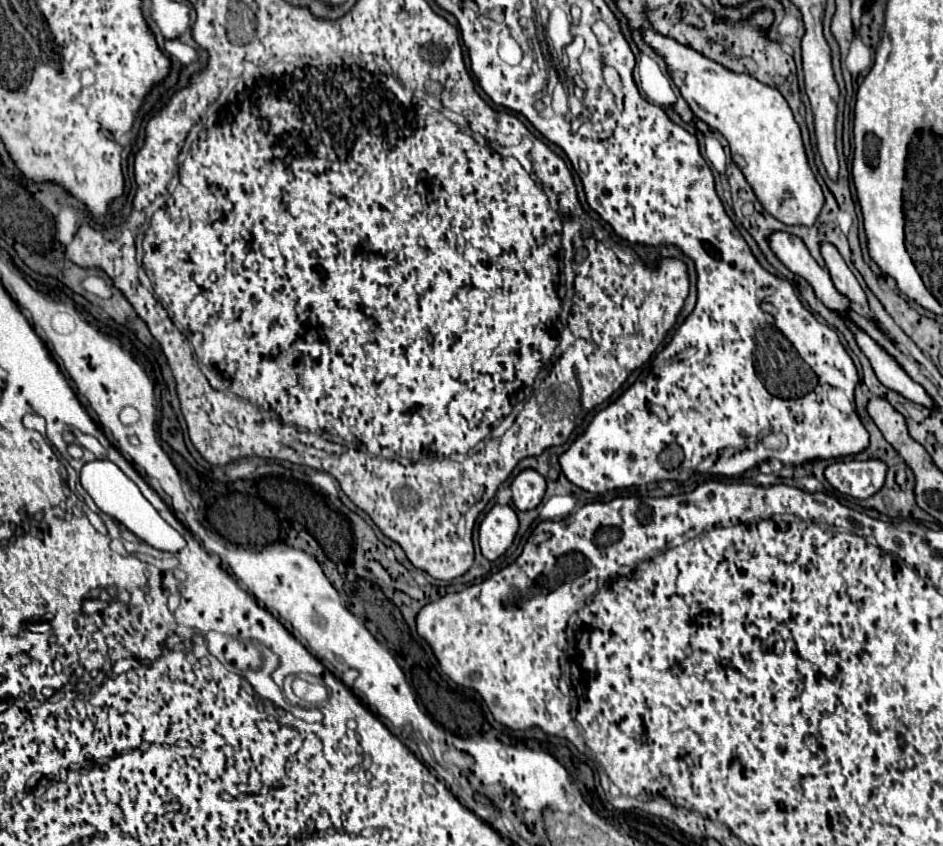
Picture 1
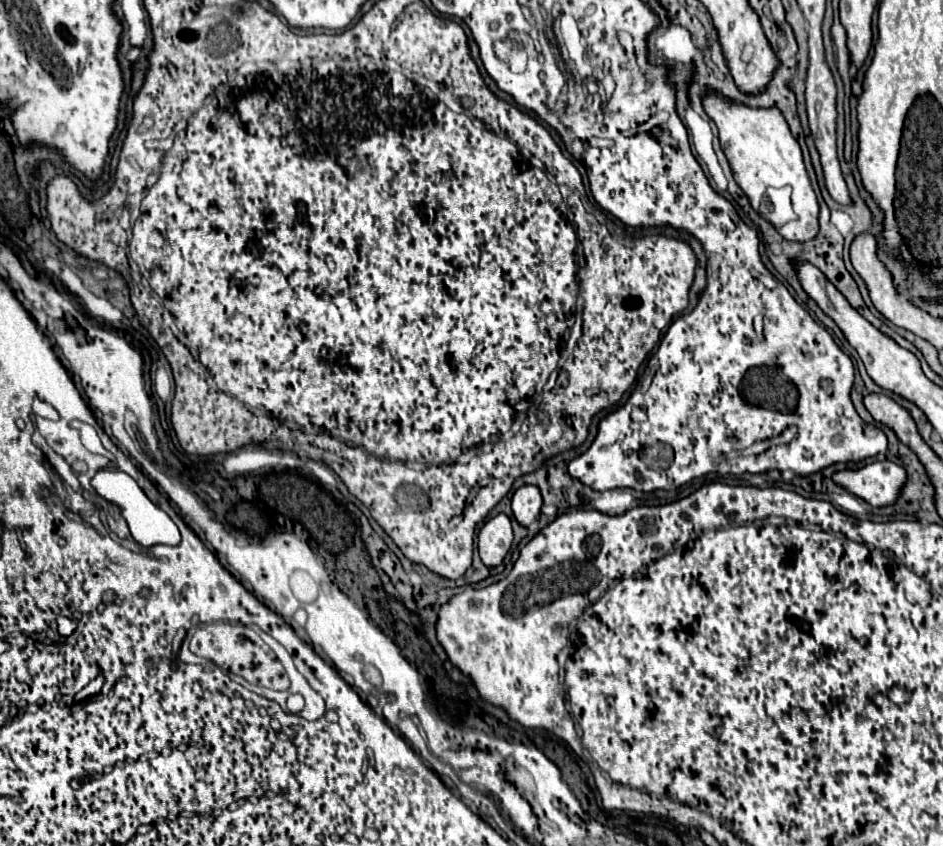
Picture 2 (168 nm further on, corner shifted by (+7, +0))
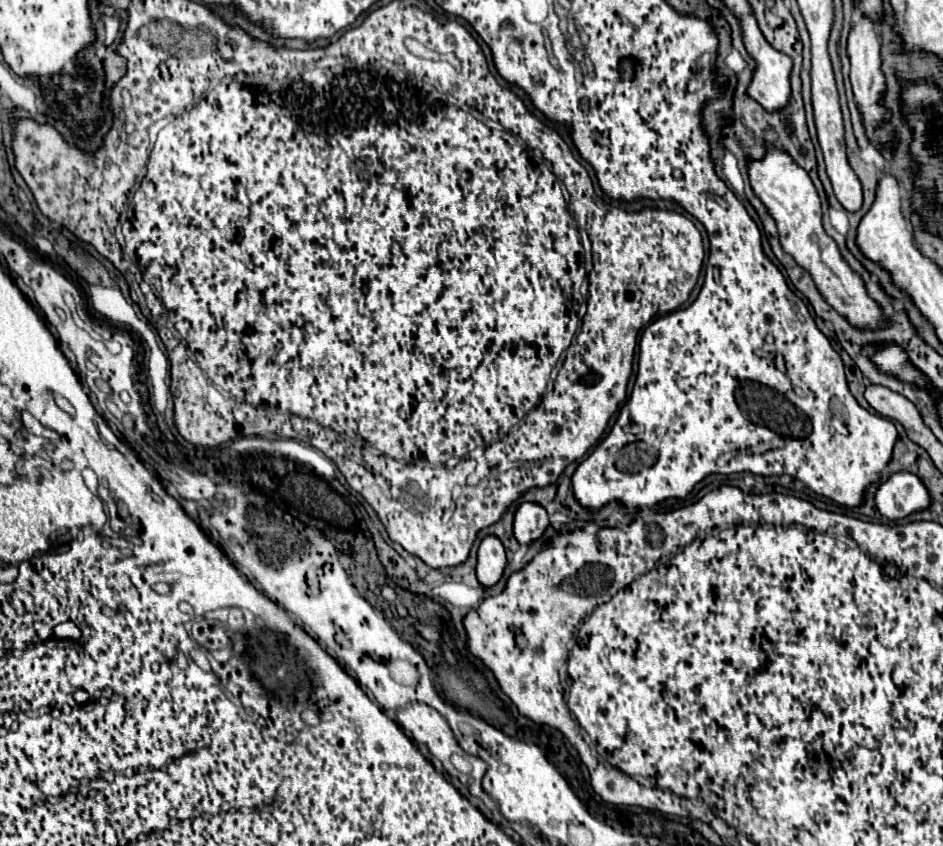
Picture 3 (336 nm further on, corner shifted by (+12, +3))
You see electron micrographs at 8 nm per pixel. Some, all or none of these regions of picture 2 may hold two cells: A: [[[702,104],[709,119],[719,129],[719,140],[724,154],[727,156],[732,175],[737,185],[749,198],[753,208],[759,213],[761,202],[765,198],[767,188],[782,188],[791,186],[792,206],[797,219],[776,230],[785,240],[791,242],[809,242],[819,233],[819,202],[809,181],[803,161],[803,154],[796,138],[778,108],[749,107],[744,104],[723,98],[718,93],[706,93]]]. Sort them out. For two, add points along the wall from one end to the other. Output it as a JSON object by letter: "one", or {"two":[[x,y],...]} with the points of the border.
{"A":"one"}

